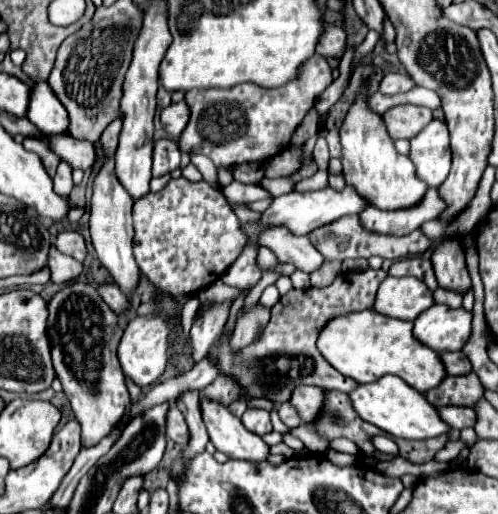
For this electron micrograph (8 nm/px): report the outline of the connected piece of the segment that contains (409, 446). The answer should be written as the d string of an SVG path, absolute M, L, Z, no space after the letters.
M447 436L443 438L429 438L427 442L411 442L411 440L403 440L403 438L391 438L397 446L399 446L399 456L415 462L415 464L423 464L433 460L433 456L445 446Z

